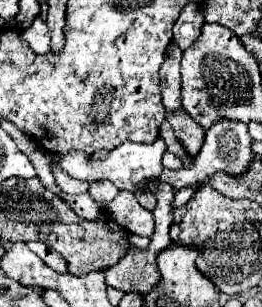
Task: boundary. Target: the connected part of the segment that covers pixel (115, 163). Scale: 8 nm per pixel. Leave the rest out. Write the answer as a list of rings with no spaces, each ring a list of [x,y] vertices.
[[[155,140],[155,144],[135,144],[135,142],[125,142],[111,150],[103,160],[95,160],[87,156],[81,150],[71,150],[67,154],[57,154],[51,158],[51,164],[59,166],[65,174],[77,180],[87,180],[87,182],[101,182],[101,180],[111,180],[119,190],[139,190],[149,184],[151,178],[159,178],[161,172],[161,156],[165,152],[163,140]]]

